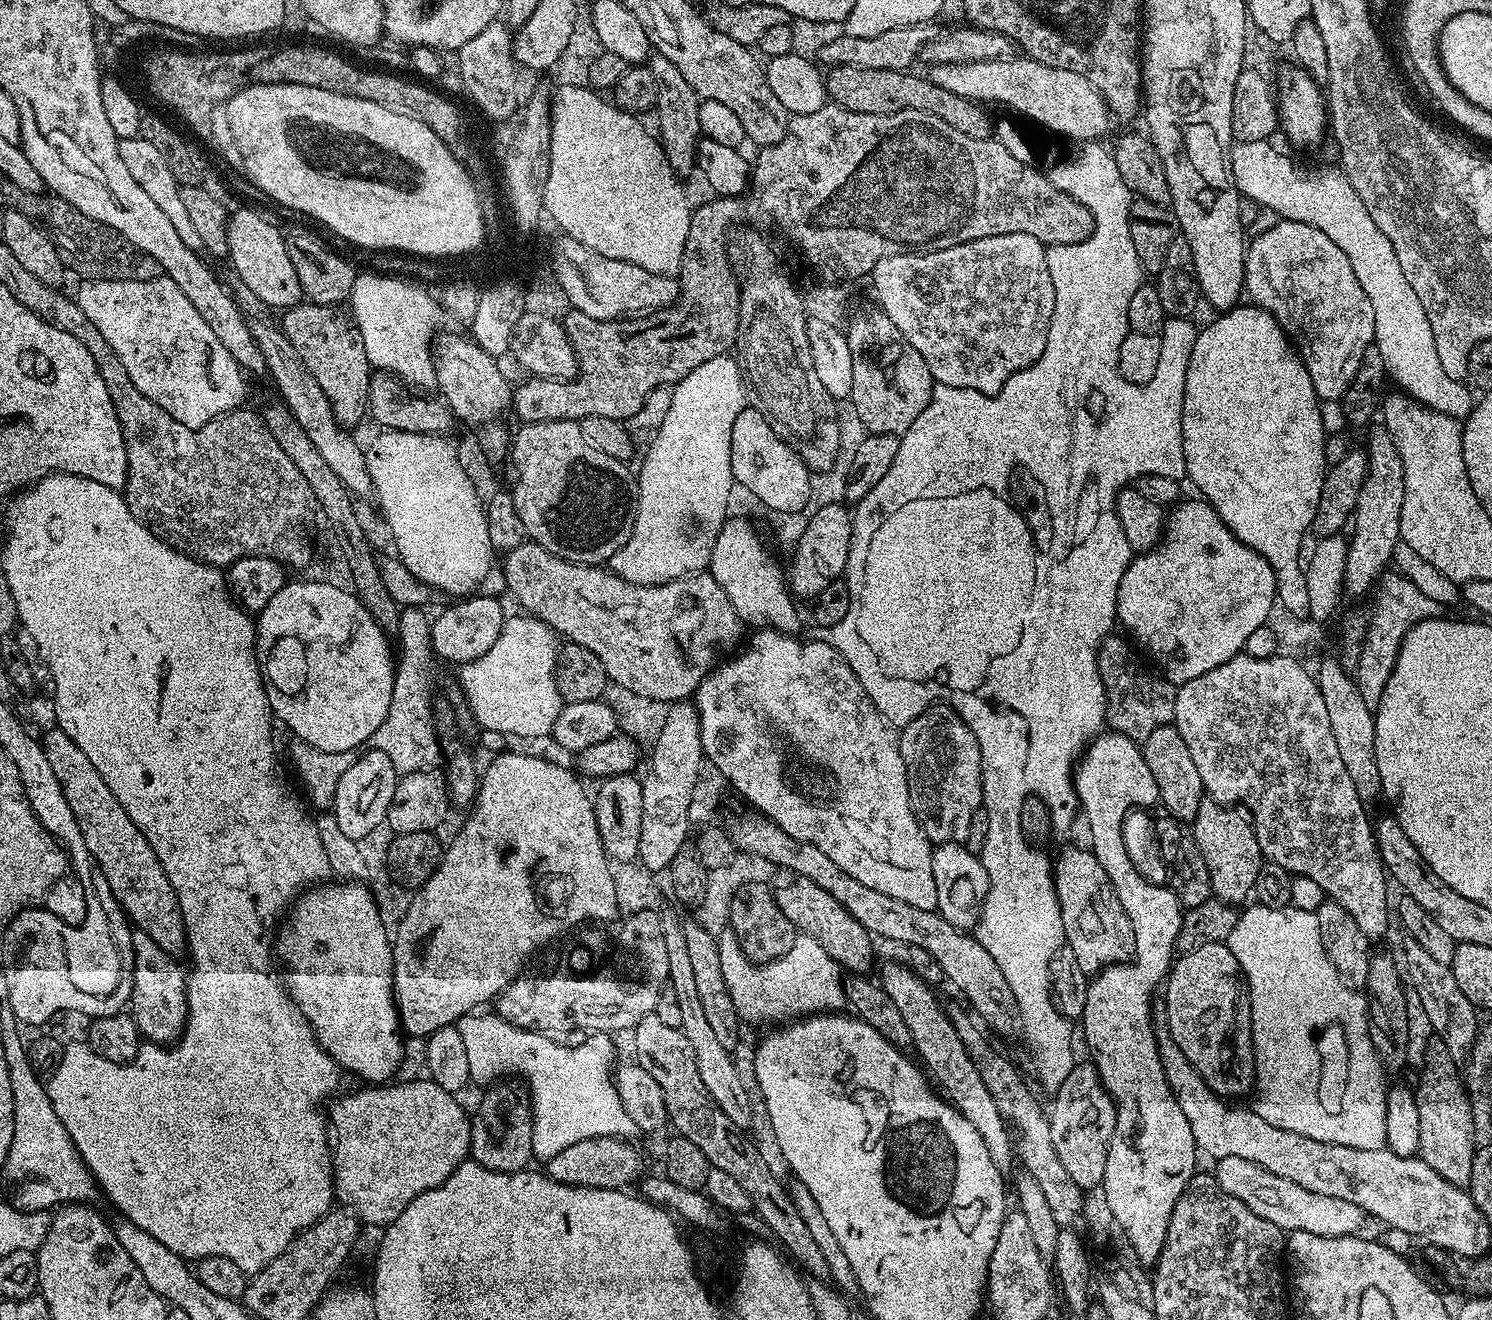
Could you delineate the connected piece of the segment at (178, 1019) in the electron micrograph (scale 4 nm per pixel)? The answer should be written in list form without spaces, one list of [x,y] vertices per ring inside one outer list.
[[[136,930],[132,934],[132,949],[134,950],[134,966],[130,969],[130,975],[132,977],[132,999],[130,1001],[130,1015],[132,1021],[136,1023],[136,1029],[140,1031],[141,1037],[145,1041],[153,1044],[159,1044],[161,1046],[175,1045],[176,1041],[180,1039],[184,1034],[185,1028],[188,1027],[188,985],[186,983],[186,972],[182,967],[180,969],[181,961],[175,956],[166,954],[166,950],[162,950],[162,946],[158,946],[158,942],[154,942],[154,938],[150,938],[150,934]]]

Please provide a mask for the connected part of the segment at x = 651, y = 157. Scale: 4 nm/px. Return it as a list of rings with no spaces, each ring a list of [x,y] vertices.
[[[568,84],[565,88],[560,88],[551,97],[552,105],[552,129],[550,130],[550,146],[548,147],[548,177],[546,178],[546,190],[544,191],[544,212],[552,215],[556,219],[556,224],[560,227],[559,231],[565,236],[572,236],[582,246],[590,246],[598,254],[606,254],[606,258],[618,258],[618,262],[630,262],[634,266],[642,266],[642,270],[653,272],[659,276],[676,274],[680,271],[682,262],[682,250],[686,246],[686,234],[690,234],[690,218],[692,217],[692,208],[688,200],[684,197],[684,188],[681,177],[670,166],[666,158],[664,148],[660,145],[659,139],[652,136],[639,124],[637,117],[630,112],[624,112],[617,108],[615,104],[604,100],[599,91],[591,87],[575,88]]]

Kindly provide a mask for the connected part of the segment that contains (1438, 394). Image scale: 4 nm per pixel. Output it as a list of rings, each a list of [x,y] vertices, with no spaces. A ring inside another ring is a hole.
[[[1268,140],[1236,142],[1232,146],[1232,173],[1234,174],[1234,182],[1236,183],[1237,190],[1240,191],[1241,197],[1253,199],[1254,202],[1260,204],[1261,209],[1268,211],[1269,208],[1270,211],[1277,212],[1275,215],[1281,220],[1306,222],[1310,226],[1322,230],[1322,234],[1326,234],[1326,238],[1330,238],[1330,242],[1334,242],[1334,246],[1338,246],[1338,250],[1342,250],[1342,254],[1346,254],[1346,258],[1350,258],[1350,266],[1354,266],[1354,275],[1358,277],[1358,283],[1362,286],[1362,290],[1366,290],[1366,298],[1370,298],[1370,306],[1374,306],[1374,334],[1376,335],[1374,347],[1382,354],[1385,362],[1401,360],[1402,363],[1408,364],[1407,395],[1411,396],[1414,400],[1419,400],[1422,404],[1431,406],[1435,412],[1448,412],[1449,415],[1457,418],[1467,417],[1474,403],[1474,396],[1471,396],[1473,393],[1461,381],[1446,378],[1446,370],[1442,370],[1442,361],[1439,360],[1438,350],[1434,347],[1434,330],[1430,330],[1430,318],[1426,318],[1426,310],[1422,310],[1422,302],[1418,302],[1418,294],[1414,294],[1414,289],[1410,287],[1410,282],[1406,282],[1406,274],[1402,274],[1402,266],[1398,266],[1398,254],[1394,254],[1394,246],[1390,242],[1390,238],[1386,238],[1386,234],[1382,234],[1382,230],[1378,230],[1378,226],[1374,226],[1374,218],[1370,218],[1370,210],[1366,210],[1362,198],[1358,198],[1358,194],[1354,194],[1354,190],[1350,186],[1348,179],[1344,176],[1343,171],[1337,170],[1335,167],[1333,168],[1320,168],[1317,172],[1312,168],[1299,168],[1290,157],[1283,156],[1272,145],[1272,142]]]

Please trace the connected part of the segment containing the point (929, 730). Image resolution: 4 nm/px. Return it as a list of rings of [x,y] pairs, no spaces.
[[[947,702],[933,703],[918,718],[914,718],[899,733],[902,762],[906,762],[910,802],[920,823],[920,829],[933,844],[964,844],[970,834],[970,822],[984,802],[982,782],[982,754],[978,738],[966,726],[966,722],[955,708]]]

